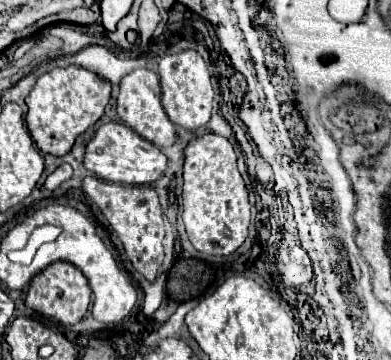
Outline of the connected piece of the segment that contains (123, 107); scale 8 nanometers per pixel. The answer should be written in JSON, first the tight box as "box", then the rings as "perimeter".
{"box":[117,70,177,146],"perimeter":[[[133,70],[121,80],[121,90],[117,98],[117,112],[121,120],[131,126],[139,136],[149,140],[155,146],[173,146],[177,140],[175,124],[169,120],[161,106],[161,88],[159,88],[159,76],[151,70]]]}

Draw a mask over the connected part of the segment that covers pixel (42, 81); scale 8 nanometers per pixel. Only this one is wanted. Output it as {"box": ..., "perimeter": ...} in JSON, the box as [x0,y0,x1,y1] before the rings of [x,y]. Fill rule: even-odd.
{"box":[25,66,111,156],"perimeter":[[[79,66],[53,68],[45,76],[41,76],[33,90],[29,92],[29,96],[25,98],[27,104],[25,120],[37,148],[43,154],[51,156],[67,154],[73,148],[75,138],[103,116],[109,98],[111,98],[109,80]]]}

